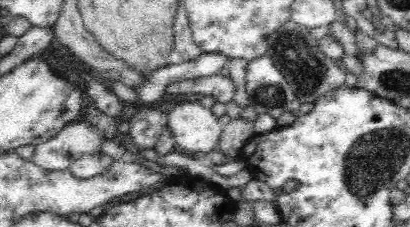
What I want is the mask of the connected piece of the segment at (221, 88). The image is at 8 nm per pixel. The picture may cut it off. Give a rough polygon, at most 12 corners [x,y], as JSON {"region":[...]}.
{"region":[[218,74],[167,83],[163,95],[202,93],[218,103],[234,95],[231,78]]}

